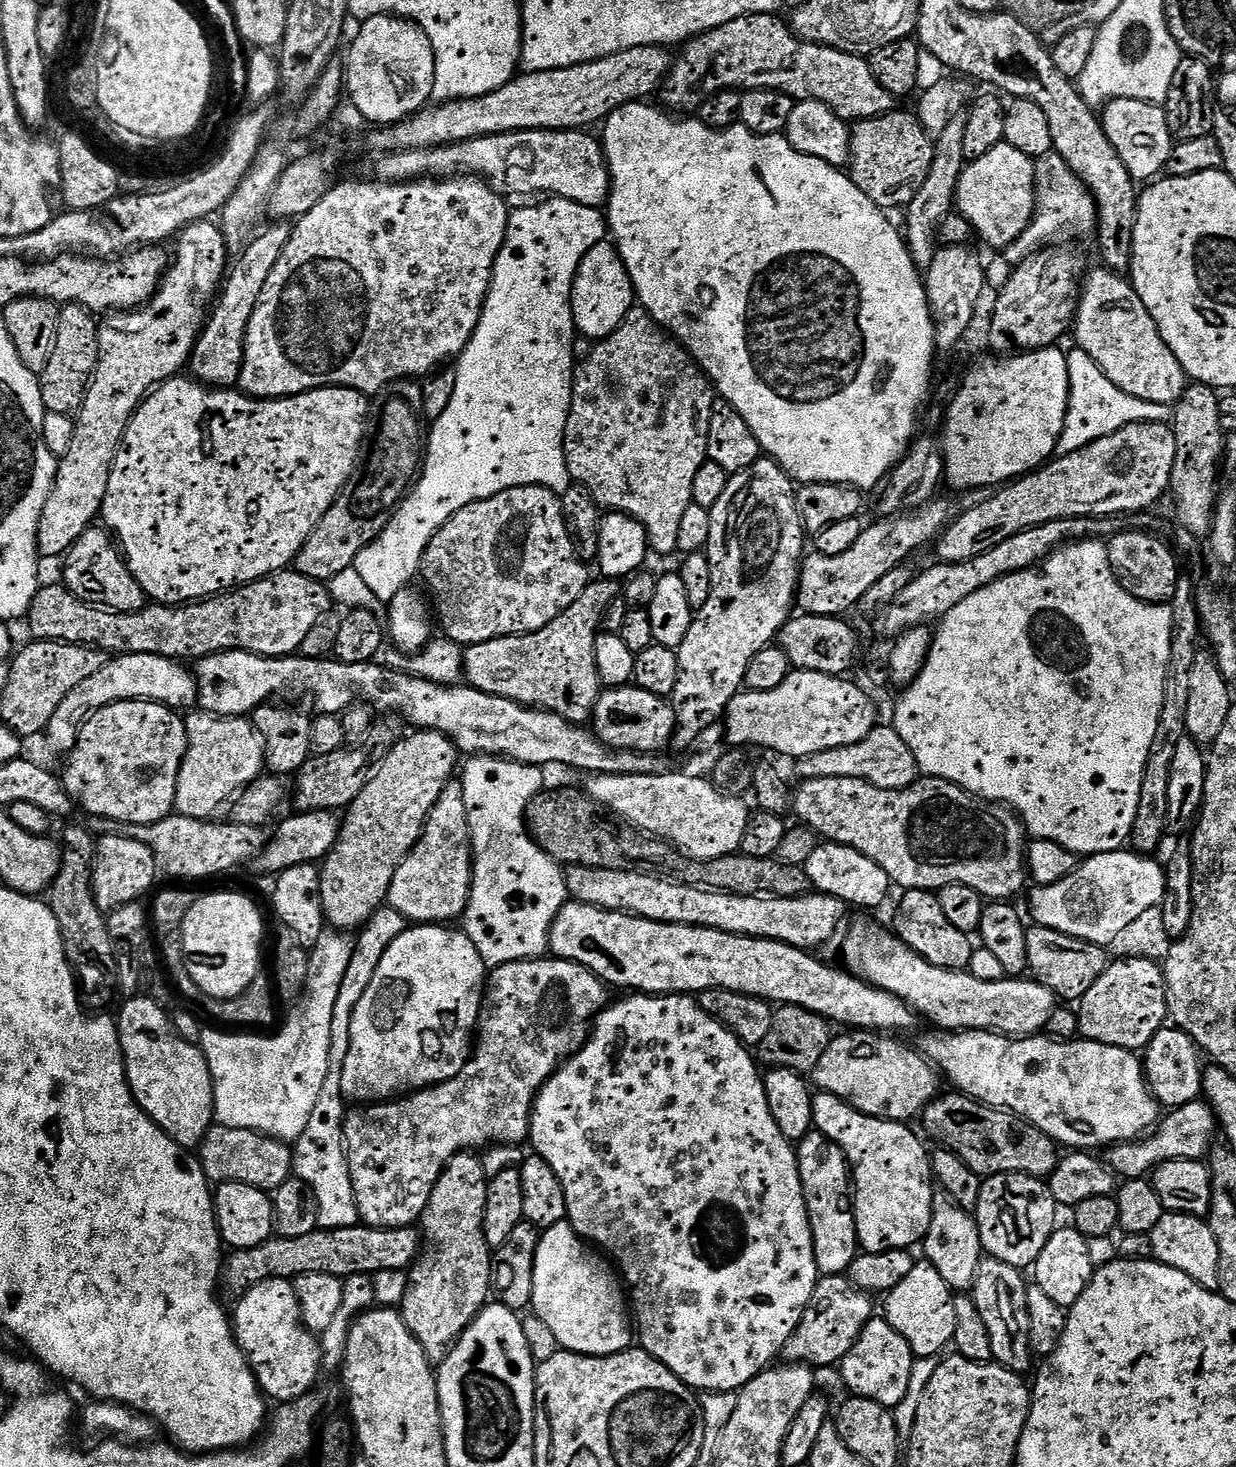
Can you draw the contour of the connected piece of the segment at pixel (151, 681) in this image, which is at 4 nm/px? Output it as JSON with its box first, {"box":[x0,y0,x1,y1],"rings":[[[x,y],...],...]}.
{"box":[46,654,197,754],"rings":[[[130,654],[109,659],[98,670],[98,674],[86,678],[82,686],[74,686],[66,698],[62,698],[62,706],[54,710],[54,718],[50,718],[46,729],[48,744],[56,752],[67,754],[76,744],[80,727],[98,710],[123,700],[149,700],[155,704],[165,704],[173,710],[188,710],[197,703],[196,678],[188,672],[178,660],[167,660],[154,654]]]}

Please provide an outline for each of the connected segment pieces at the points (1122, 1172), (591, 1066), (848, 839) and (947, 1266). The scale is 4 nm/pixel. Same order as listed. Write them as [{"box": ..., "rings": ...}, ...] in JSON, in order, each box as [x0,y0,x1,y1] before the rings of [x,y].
[{"box":[1106,1099,1218,1180],"rings":[[[1198,1099],[1169,1111],[1151,1134],[1138,1140],[1125,1140],[1123,1144],[1111,1145],[1107,1149],[1106,1164],[1117,1177],[1124,1180],[1139,1180],[1171,1160],[1203,1161],[1213,1151],[1217,1143],[1216,1136],[1218,1140],[1216,1114],[1207,1102]]]},{"box":[530,994,821,1393],"rings":[[[688,994],[625,996],[628,996],[625,1000],[609,1003],[600,1011],[590,1029],[588,1041],[540,1087],[532,1105],[530,1144],[536,1147],[533,1148],[535,1155],[550,1162],[550,1170],[554,1170],[554,1174],[558,1174],[558,1182],[562,1182],[562,1190],[566,1194],[567,1223],[585,1242],[591,1242],[614,1261],[634,1309],[639,1347],[662,1362],[686,1387],[697,1393],[739,1393],[775,1361],[772,1360],[775,1356],[783,1353],[806,1306],[812,1301],[816,1282],[821,1277],[814,1258],[812,1227],[800,1181],[796,1148],[793,1141],[787,1140],[782,1130],[778,1130],[770,1114],[762,1072],[753,1053],[726,1025],[719,1024],[714,1017],[702,1011],[699,1003]]]},{"box":[791,776,1028,902],"rings":[[[933,776],[917,779],[902,790],[886,790],[858,778],[816,778],[805,780],[791,797],[791,811],[803,827],[815,832],[821,841],[858,850],[878,862],[900,890],[939,890],[951,884],[970,886],[992,902],[1008,902],[1028,884],[1026,829],[1020,817],[1003,804],[980,800],[957,784]]]},{"box":[922,1190,985,1294],"rings":[[[943,1190],[933,1191],[930,1226],[922,1241],[923,1259],[942,1274],[942,1282],[956,1294],[971,1293],[976,1275],[980,1269],[980,1261],[985,1255],[980,1231],[976,1225],[976,1217],[971,1211],[958,1206],[952,1197]]]}]

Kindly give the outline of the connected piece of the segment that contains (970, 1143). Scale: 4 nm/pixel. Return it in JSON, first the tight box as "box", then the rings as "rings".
{"box":[922,1094,1061,1178],"rings":[[[951,1094],[952,1096],[937,1095],[936,1099],[924,1109],[922,1121],[924,1120],[923,1135],[929,1141],[933,1140],[933,1145],[950,1150],[974,1170],[974,1174],[981,1178],[997,1176],[1003,1172],[1017,1172],[1037,1178],[1048,1178],[1055,1170],[1056,1164],[1061,1159],[1056,1141],[1042,1130],[1038,1130],[1029,1120],[1024,1120],[1012,1112],[1006,1112],[1002,1108],[992,1108],[988,1104],[980,1104],[977,1100],[971,1100],[969,1096],[963,1094]]]}

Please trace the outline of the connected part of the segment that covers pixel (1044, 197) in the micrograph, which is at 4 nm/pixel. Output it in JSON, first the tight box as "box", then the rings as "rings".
{"box":[1006,154,1098,262],"rings":[[[1049,154],[1035,161],[1036,165],[1036,213],[1025,232],[1006,250],[1012,262],[1019,262],[1042,248],[1095,237],[1098,232],[1096,202],[1088,188],[1070,171],[1066,161]]]}

